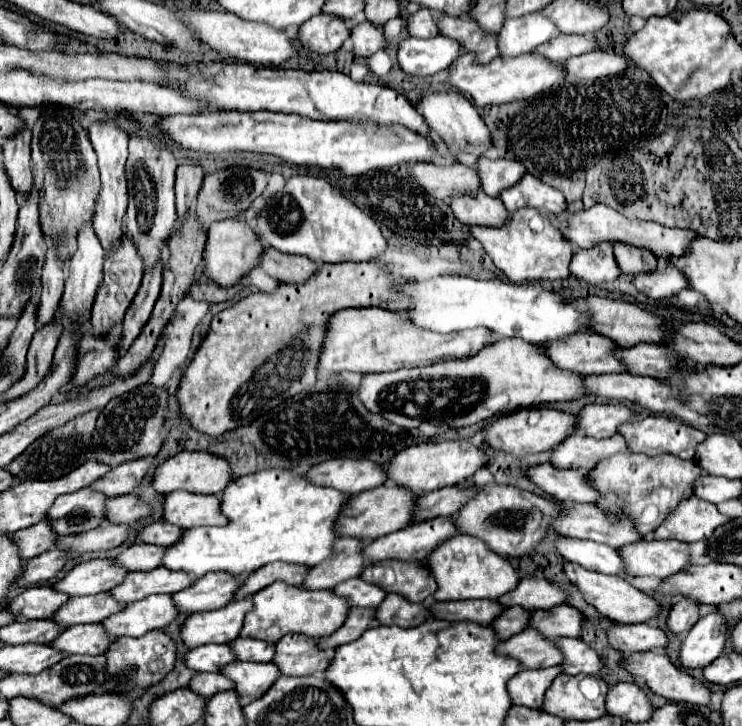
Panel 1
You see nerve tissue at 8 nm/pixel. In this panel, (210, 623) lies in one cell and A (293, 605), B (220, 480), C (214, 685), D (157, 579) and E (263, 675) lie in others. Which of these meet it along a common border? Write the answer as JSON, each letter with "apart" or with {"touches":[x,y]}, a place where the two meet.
{"A":{"touches":[244,616]},"B":"apart","C":"apart","D":"apart","E":"apart"}

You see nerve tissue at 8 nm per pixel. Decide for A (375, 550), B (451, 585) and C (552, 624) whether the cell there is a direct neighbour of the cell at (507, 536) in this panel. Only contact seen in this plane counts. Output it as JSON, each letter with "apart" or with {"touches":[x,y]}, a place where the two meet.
{"A":{"touches":[455,525]},"B":{"touches":[485,545]},"C":"apart"}

